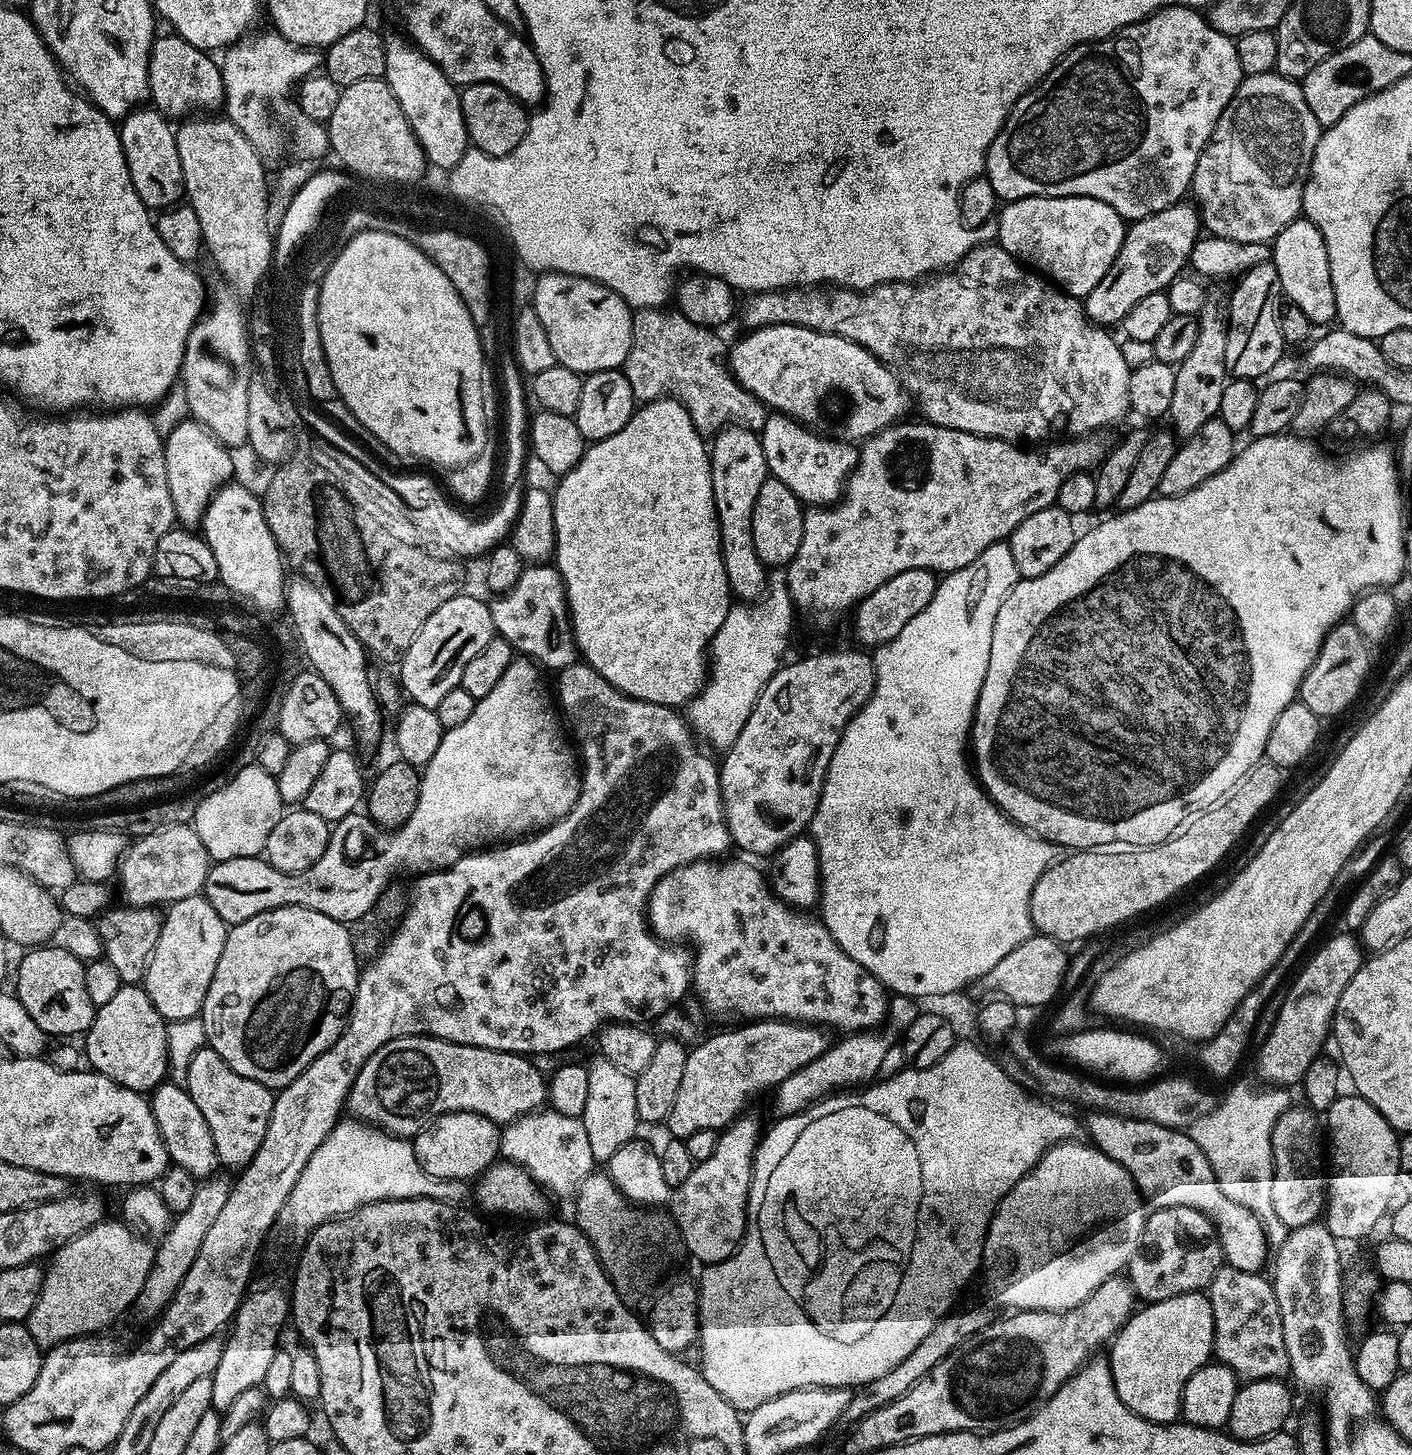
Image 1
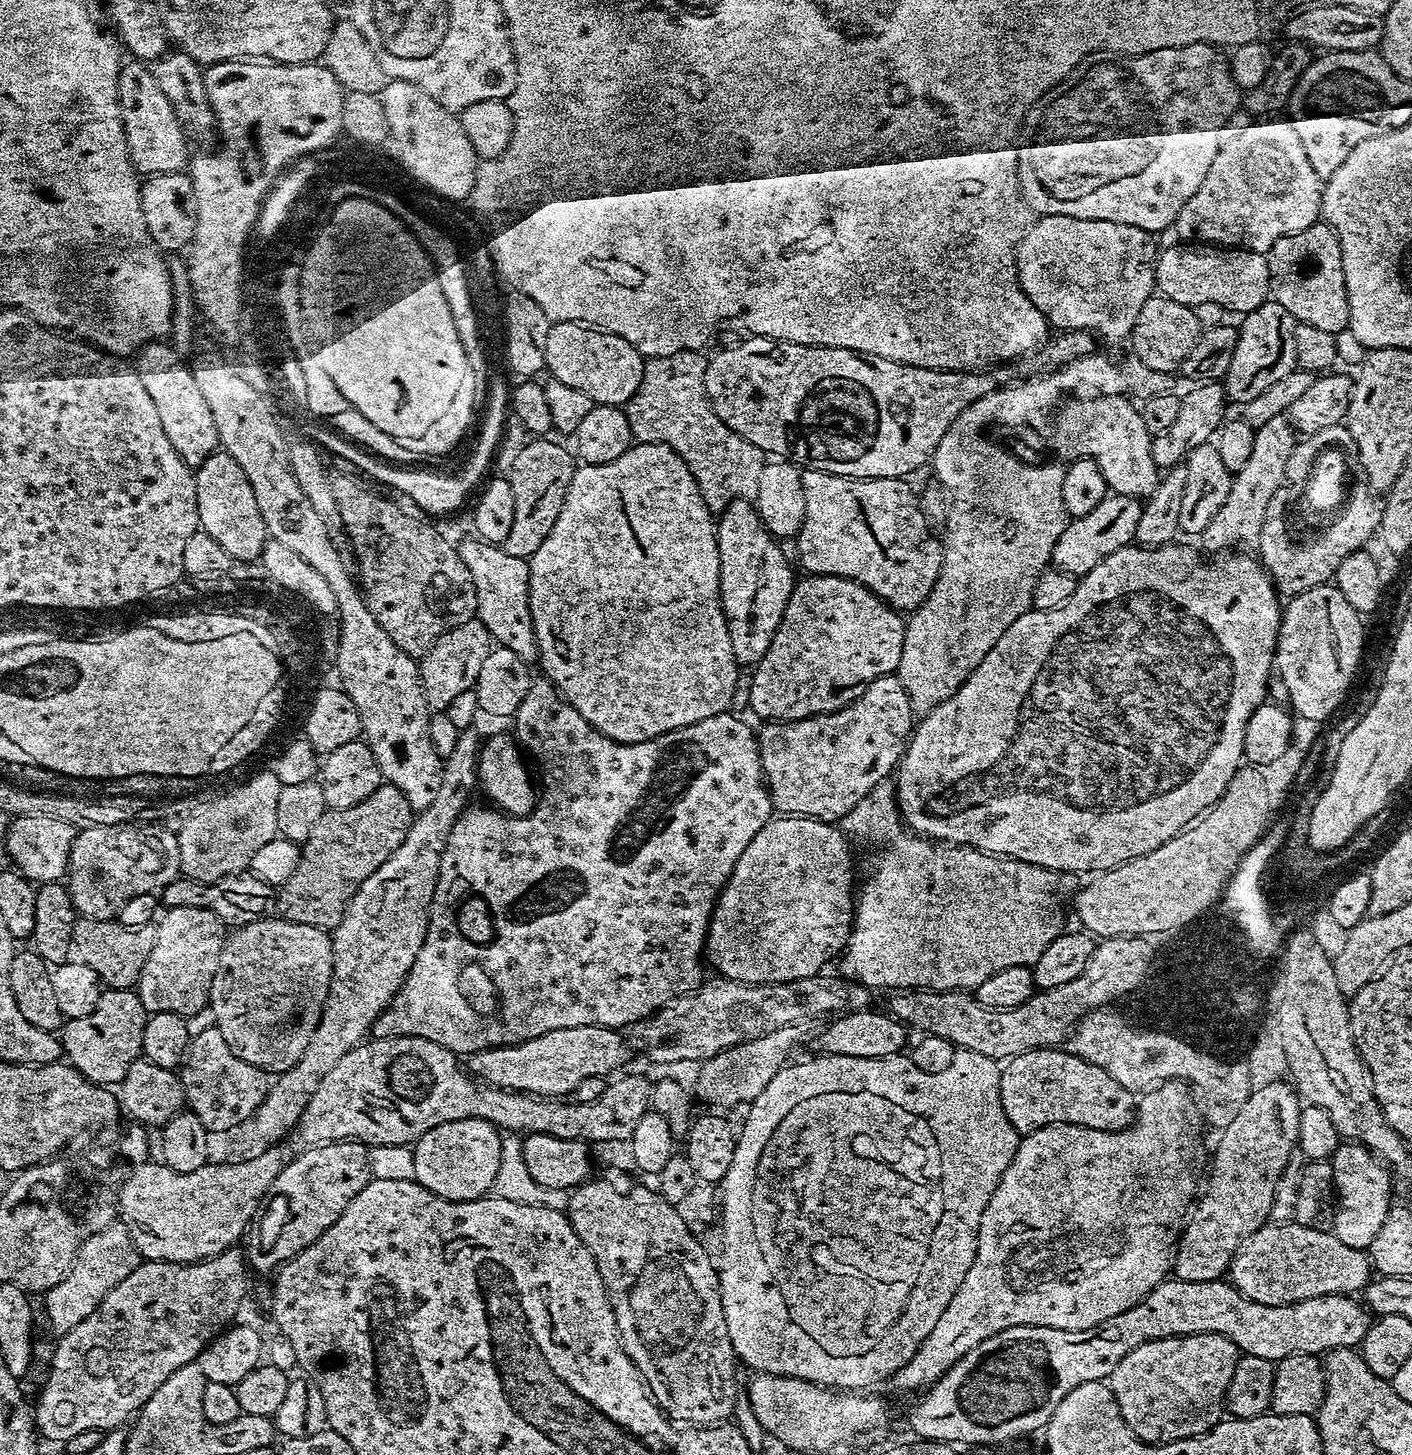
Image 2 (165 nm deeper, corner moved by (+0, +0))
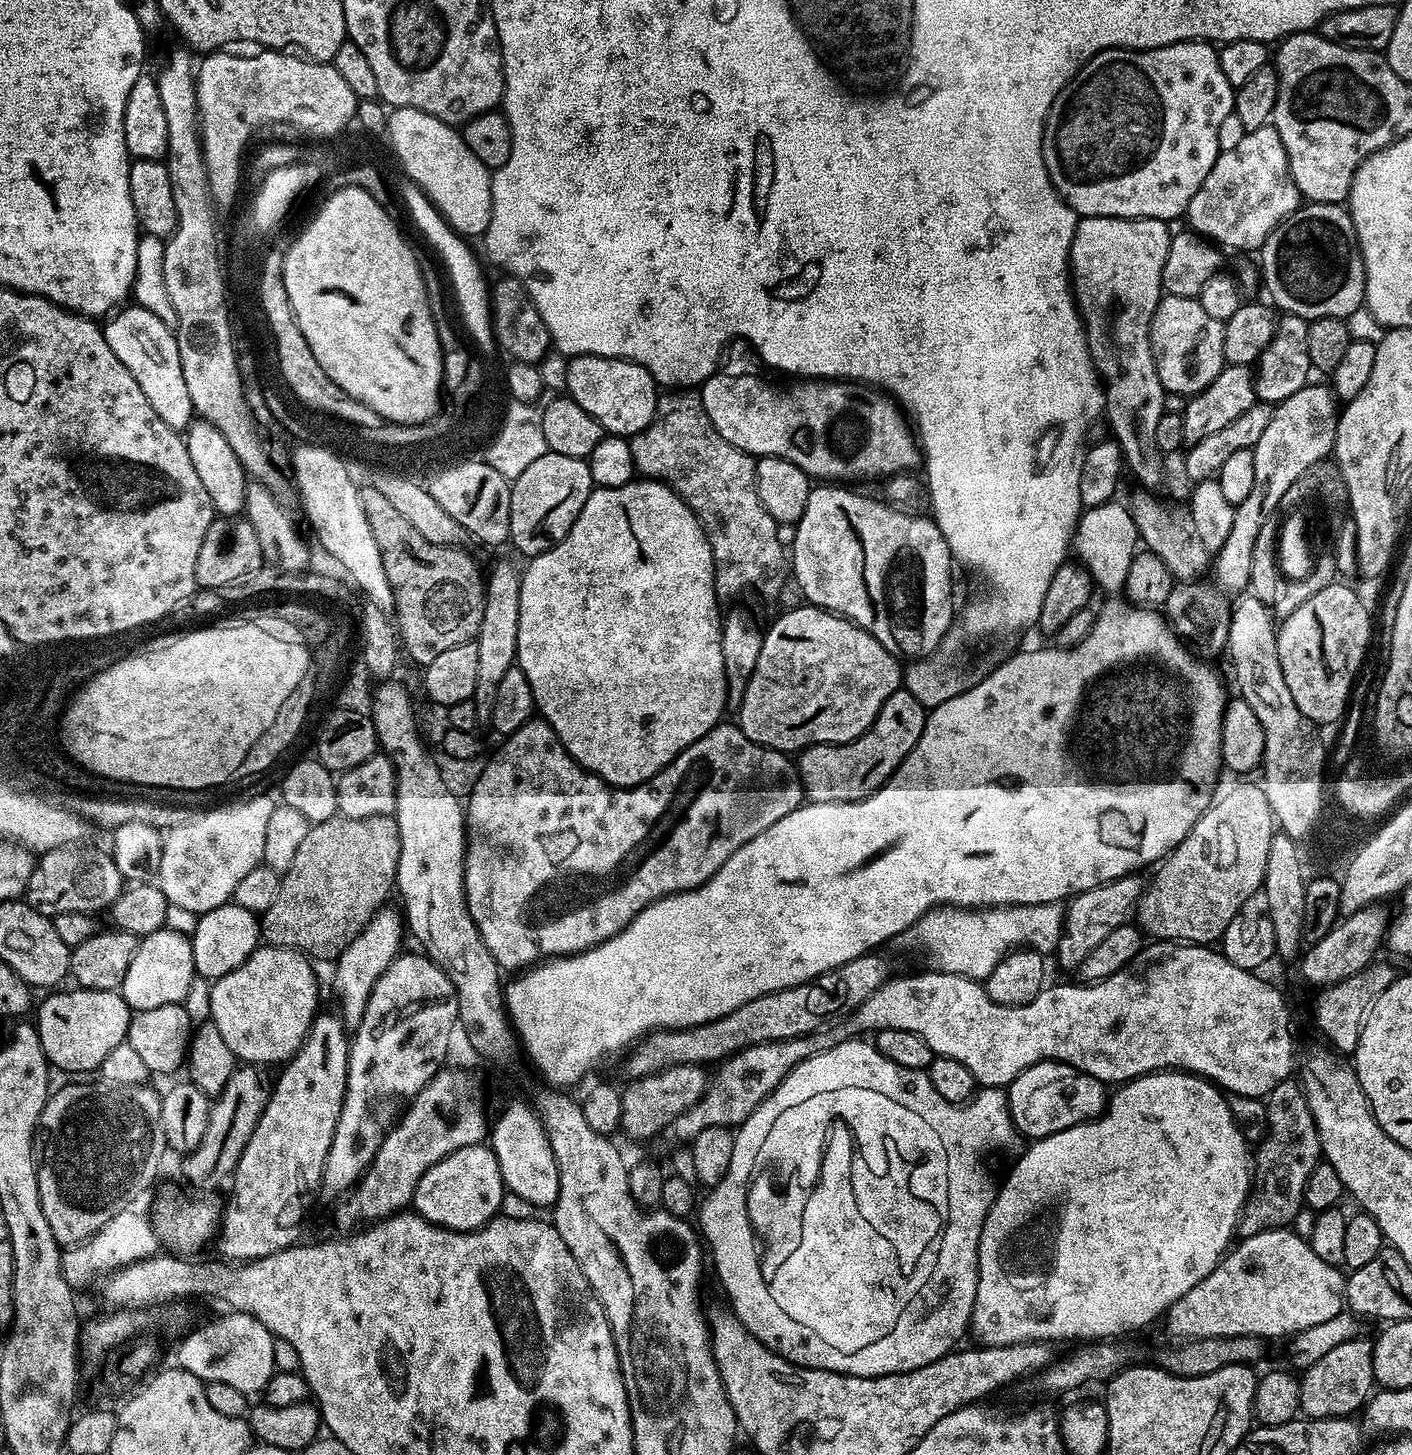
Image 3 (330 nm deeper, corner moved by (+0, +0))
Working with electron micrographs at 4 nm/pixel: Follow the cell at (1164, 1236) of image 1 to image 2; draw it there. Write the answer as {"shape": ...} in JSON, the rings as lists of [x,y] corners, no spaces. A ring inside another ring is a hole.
{"shape":[[[1287,1079],[1253,1087],[1246,1106],[1242,1106],[1242,1111],[1238,1113],[1238,1118],[1234,1118],[1234,1122],[1230,1122],[1230,1126],[1226,1126],[1219,1133],[1220,1141],[1216,1144],[1216,1153],[1213,1154],[1212,1165],[1208,1168],[1208,1181],[1205,1184],[1203,1181],[1195,1201],[1196,1209],[1193,1210],[1184,1233],[1181,1236],[1179,1233],[1178,1243],[1174,1248],[1174,1272],[1179,1279],[1221,1279],[1231,1269],[1236,1251],[1258,1229],[1269,1223],[1273,1215],[1276,1187],[1285,1175],[1284,1167],[1287,1166],[1288,1159],[1291,1158],[1292,1152],[1294,1156],[1298,1148],[1296,1139],[1301,1107],[1301,1097]]]}

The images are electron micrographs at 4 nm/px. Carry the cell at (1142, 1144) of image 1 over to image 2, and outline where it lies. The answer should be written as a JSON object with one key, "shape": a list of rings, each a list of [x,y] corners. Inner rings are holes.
{"shape":[[[1059,1047],[1035,1048],[1026,1054],[1013,1056],[1000,1068],[1000,1105],[1017,1132],[1027,1134],[1051,1124],[1077,1124],[1103,1132],[1121,1132],[1122,1129],[1128,1128],[1134,1119],[1137,1097],[1132,1097],[1123,1082],[1116,1080],[1120,1078],[1107,1068],[1098,1066],[1075,1051],[1060,1051],[1064,1050]]]}

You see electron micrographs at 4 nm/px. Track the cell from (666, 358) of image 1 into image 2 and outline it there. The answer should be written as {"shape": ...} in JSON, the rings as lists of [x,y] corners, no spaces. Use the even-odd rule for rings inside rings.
{"shape":[[[671,363],[645,367],[638,390],[629,398],[626,411],[633,441],[670,446],[686,462],[709,512],[719,514],[735,500],[755,501],[766,454],[727,428],[714,414],[703,375],[675,372]]]}

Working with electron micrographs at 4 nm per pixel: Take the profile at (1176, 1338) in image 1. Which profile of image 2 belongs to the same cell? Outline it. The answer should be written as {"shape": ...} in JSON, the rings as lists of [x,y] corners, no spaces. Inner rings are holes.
{"shape":[[[1189,1332],[1182,1336],[1158,1336],[1134,1345],[1112,1368],[1106,1381],[1108,1389],[1118,1402],[1122,1418],[1134,1430],[1143,1424],[1184,1424],[1196,1420],[1207,1412],[1218,1409],[1224,1402],[1224,1391],[1234,1374],[1238,1359],[1236,1343],[1220,1332]]]}

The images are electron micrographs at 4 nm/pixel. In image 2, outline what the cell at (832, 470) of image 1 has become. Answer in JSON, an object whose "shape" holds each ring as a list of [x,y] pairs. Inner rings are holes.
{"shape":[[[808,468],[803,473],[803,477],[804,493],[806,494],[806,518],[802,522],[800,533],[794,538],[794,545],[796,544],[797,550],[800,551],[800,564],[805,568],[803,571],[813,576],[841,576],[847,580],[856,580],[901,614],[911,614],[919,610],[938,582],[940,568],[944,565],[944,552],[941,541],[936,541],[928,533],[928,520],[924,517],[923,510],[920,509],[919,498],[912,493],[912,488],[908,485],[909,481],[904,478],[898,480],[857,480],[851,476],[835,476],[829,472],[819,472],[816,468]]]}

